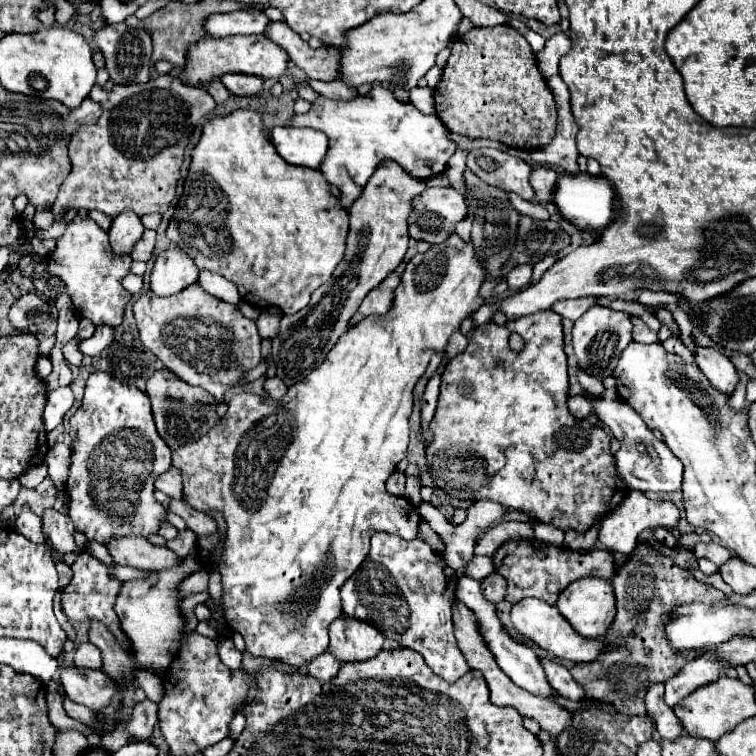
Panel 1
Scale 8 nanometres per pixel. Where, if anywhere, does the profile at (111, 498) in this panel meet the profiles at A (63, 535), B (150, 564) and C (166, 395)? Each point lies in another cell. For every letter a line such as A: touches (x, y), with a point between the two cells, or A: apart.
A: touches (71, 520)
B: touches (127, 535)
C: touches (155, 423)

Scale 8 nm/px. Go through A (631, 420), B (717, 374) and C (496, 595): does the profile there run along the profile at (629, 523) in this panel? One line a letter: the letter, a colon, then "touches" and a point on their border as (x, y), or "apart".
A: touches (638, 490)
B: apart
C: apart

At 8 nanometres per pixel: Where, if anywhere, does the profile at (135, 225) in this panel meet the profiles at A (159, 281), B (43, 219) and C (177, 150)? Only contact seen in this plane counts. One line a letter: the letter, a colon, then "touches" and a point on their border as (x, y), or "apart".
A: apart
B: apart
C: touches (129, 210)

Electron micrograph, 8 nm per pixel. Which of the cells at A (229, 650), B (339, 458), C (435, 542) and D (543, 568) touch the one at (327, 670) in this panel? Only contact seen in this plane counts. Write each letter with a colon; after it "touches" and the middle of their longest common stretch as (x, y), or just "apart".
A: apart
B: touches (313, 657)
C: apart
D: apart

